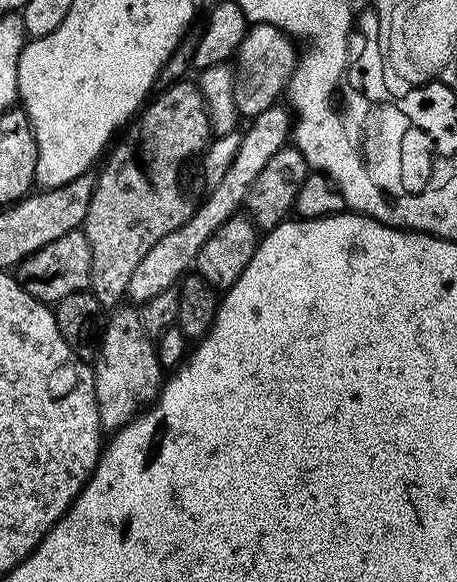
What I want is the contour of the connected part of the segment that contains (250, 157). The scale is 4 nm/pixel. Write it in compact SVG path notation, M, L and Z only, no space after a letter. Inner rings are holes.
M284 104L266 108L266 112L247 123L248 131L240 134L238 152L234 160L230 160L226 176L222 176L221 182L203 195L204 203L193 209L186 225L174 228L174 232L166 232L166 236L162 236L162 240L158 240L158 244L154 244L154 248L150 248L150 252L146 252L146 256L142 256L141 262L134 268L126 295L129 303L148 304L152 297L175 287L178 283L176 281L187 270L191 271L195 267L198 252L202 252L202 244L206 244L206 240L210 240L210 236L214 236L214 232L218 232L218 228L222 228L222 224L226 224L226 220L234 217L245 205L254 180L262 176L262 168L268 163L270 156L274 156L274 152L278 152L289 141L293 125L293 115Z

